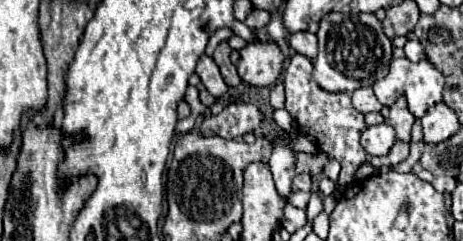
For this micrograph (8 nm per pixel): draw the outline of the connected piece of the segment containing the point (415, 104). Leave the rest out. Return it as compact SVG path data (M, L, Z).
M401 57L401 59L393 59L391 61L389 73L381 81L375 81L373 91L375 91L377 99L387 107L391 107L397 97L405 95L407 103L409 103L409 111L417 119L421 119L429 111L429 107L437 105L437 101L443 101L443 97L441 97L443 87L445 87L445 75L427 57L417 61L417 63L411 63L407 57Z

